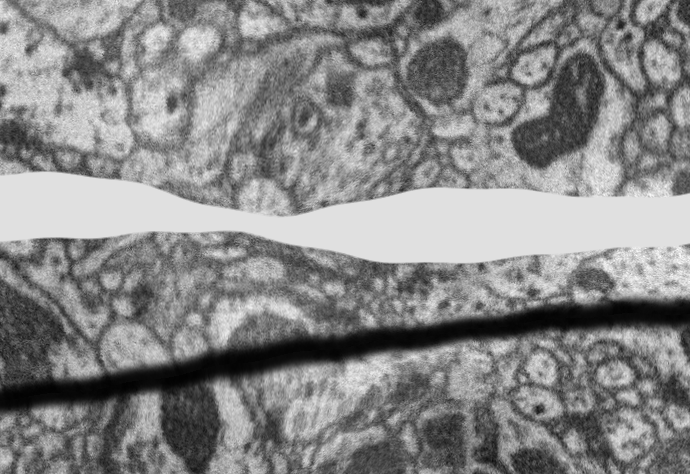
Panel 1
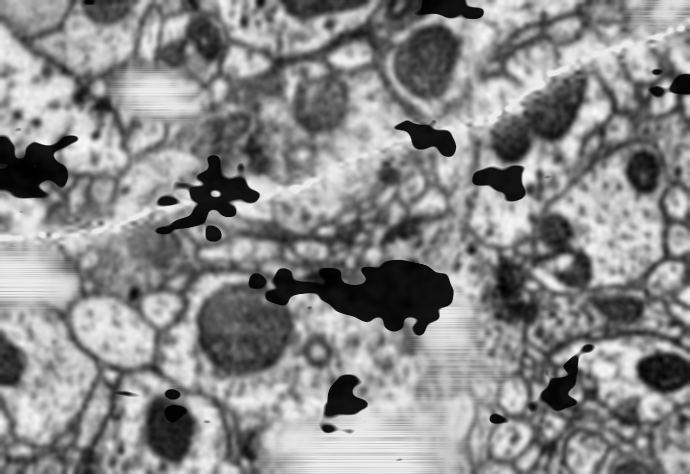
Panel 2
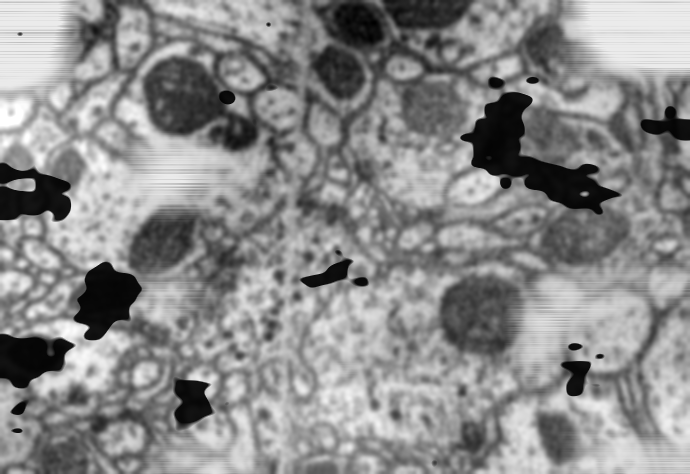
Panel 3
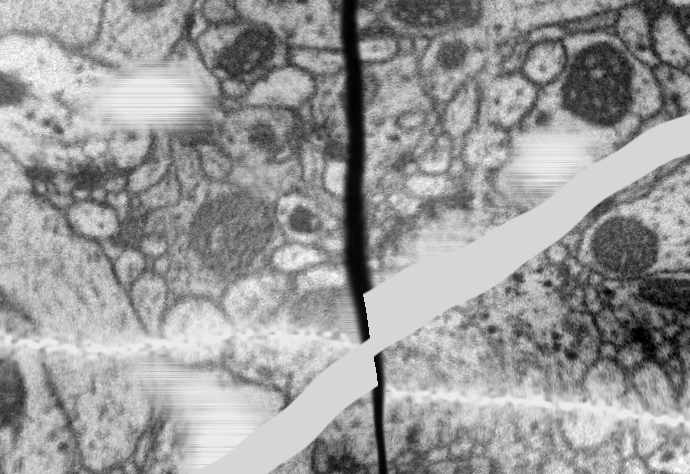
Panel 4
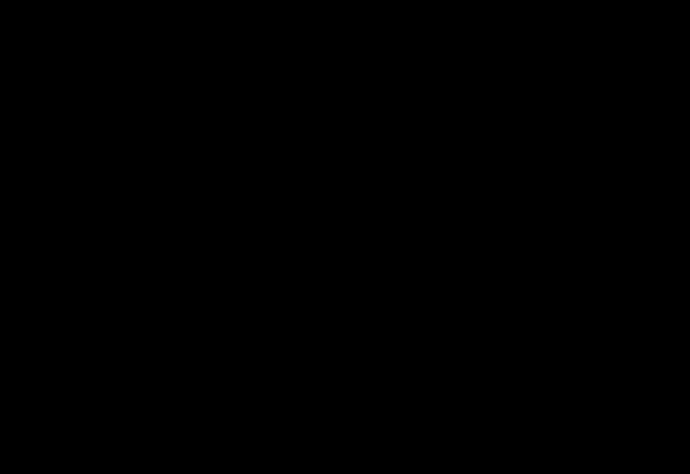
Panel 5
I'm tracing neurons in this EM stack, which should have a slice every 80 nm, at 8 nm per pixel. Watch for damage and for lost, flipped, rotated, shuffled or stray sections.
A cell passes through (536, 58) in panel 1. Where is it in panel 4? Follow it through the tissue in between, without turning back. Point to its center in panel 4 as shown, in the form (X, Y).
(543, 63)

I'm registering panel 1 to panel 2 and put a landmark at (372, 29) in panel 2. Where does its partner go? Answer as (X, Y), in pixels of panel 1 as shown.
(397, 33)

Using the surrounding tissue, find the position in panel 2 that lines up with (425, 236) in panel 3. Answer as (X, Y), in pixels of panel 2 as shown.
(303, 252)

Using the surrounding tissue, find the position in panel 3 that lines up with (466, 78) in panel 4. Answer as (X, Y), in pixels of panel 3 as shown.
(325, 92)

